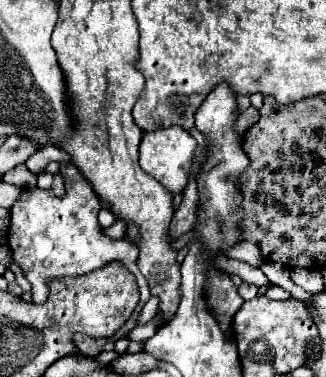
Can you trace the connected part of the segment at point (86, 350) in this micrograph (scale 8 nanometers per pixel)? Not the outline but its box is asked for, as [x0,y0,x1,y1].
[74,333,108,357]

